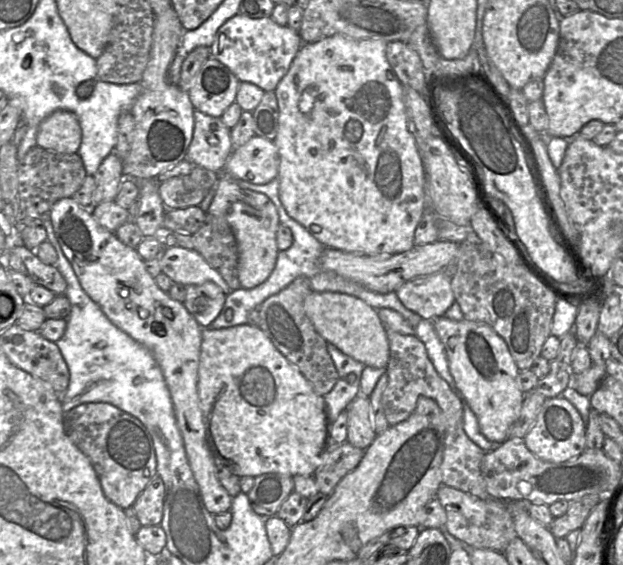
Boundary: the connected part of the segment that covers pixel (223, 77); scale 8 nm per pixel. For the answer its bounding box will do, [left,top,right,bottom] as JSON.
[189,57,239,117]

